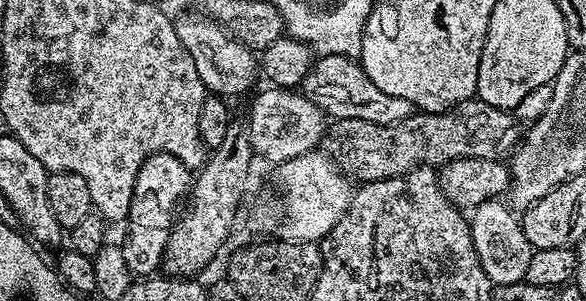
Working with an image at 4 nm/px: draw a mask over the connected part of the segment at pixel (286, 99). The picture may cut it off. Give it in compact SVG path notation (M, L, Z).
M277 87L259 88L253 94L254 102L250 105L250 146L255 154L266 161L281 163L296 159L296 155L315 152L323 144L328 128L327 114L316 107L301 92Z

